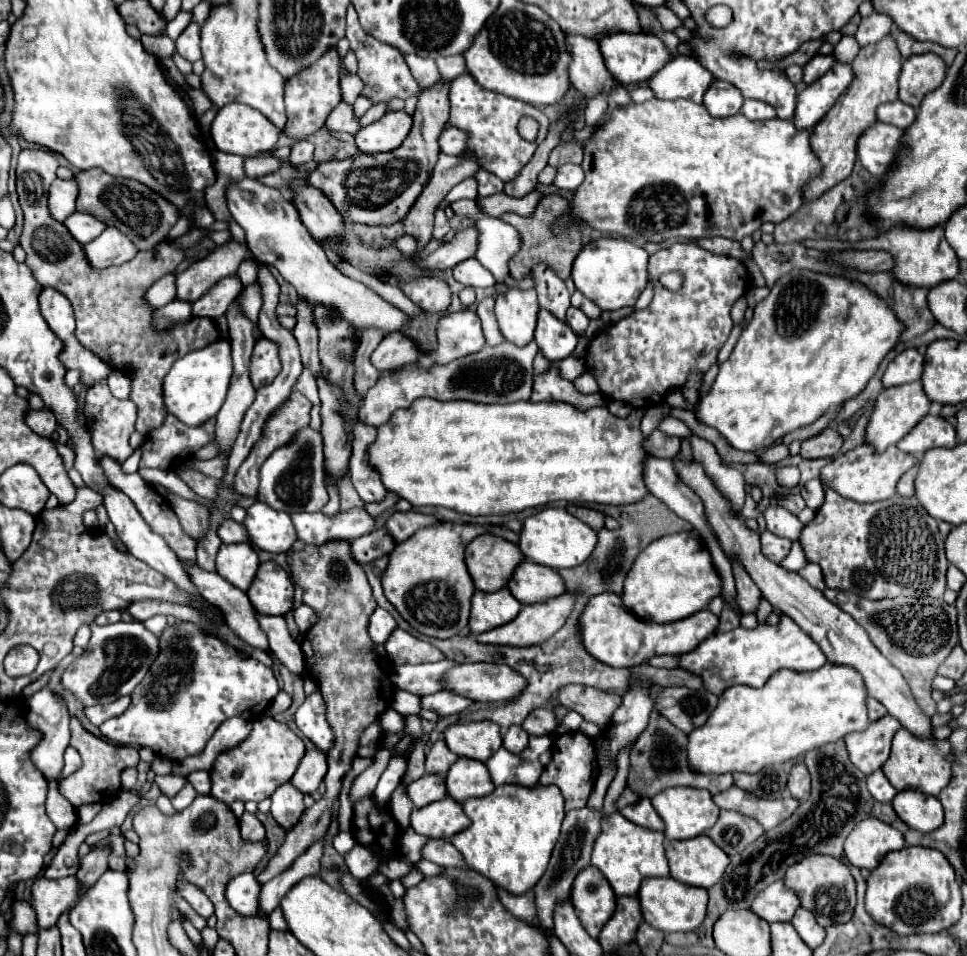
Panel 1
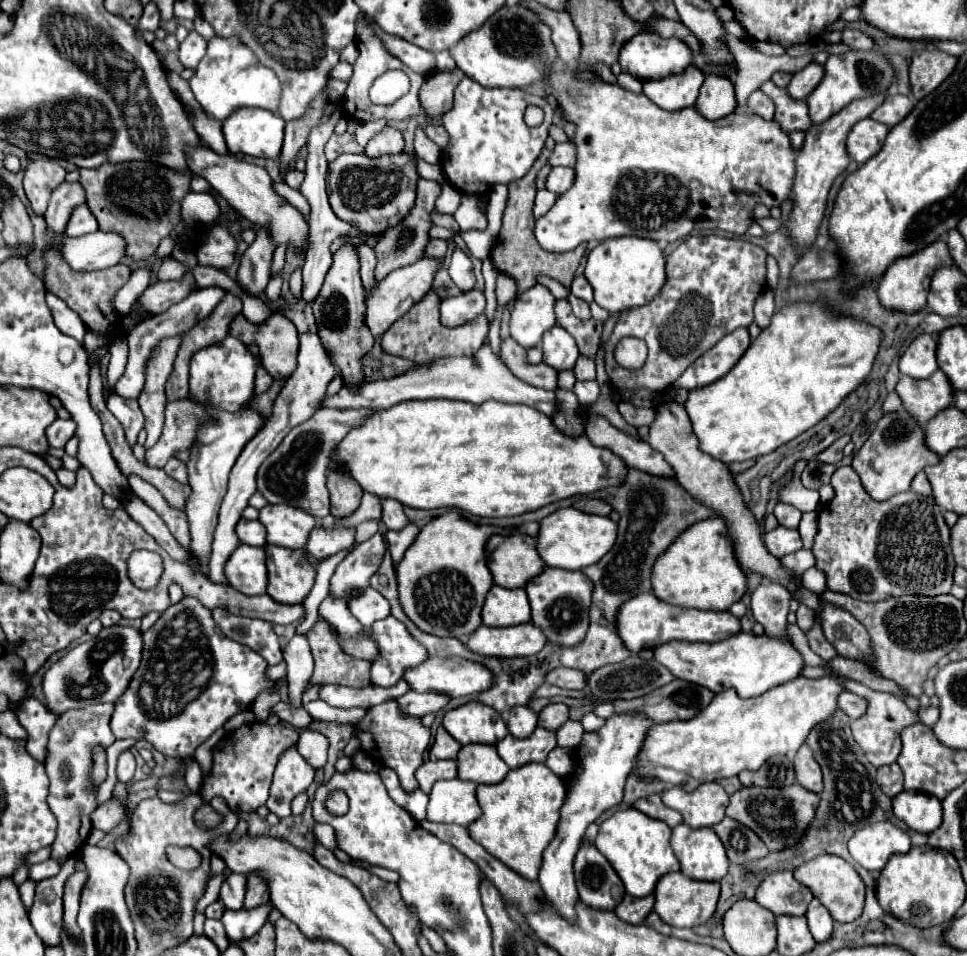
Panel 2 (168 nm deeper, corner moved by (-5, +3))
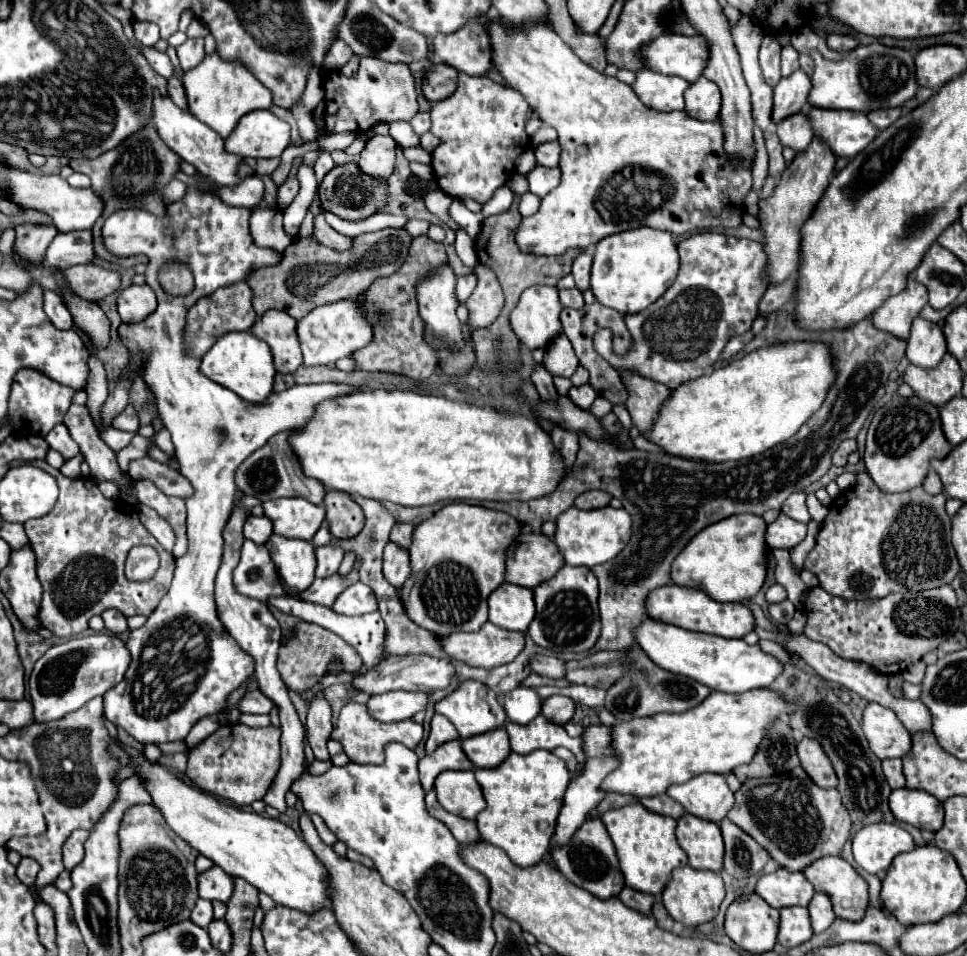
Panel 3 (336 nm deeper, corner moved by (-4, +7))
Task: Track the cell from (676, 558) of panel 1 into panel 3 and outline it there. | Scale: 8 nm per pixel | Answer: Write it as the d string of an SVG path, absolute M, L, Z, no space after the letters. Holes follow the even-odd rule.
M754 514L730 516L698 532L672 562L672 582L704 588L718 602L744 602L754 598L766 578L766 522Z

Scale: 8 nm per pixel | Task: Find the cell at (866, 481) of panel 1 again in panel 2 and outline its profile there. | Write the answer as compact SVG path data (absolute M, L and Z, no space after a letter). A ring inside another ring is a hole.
M891 412L883 414L877 422L875 430L867 438L867 442L859 448L859 452L851 460L851 468L859 474L863 488L873 500L887 500L899 492L909 490L911 480L917 472L921 472L929 464L937 464L939 456L923 444L923 426L915 424L915 420L907 412Z

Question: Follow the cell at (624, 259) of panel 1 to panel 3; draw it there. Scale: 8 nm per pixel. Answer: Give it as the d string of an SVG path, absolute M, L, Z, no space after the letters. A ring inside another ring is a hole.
M640 226L606 236L596 244L590 288L596 300L608 308L614 308L622 314L640 312L670 288L678 274L678 266L680 258L674 236L668 230Z

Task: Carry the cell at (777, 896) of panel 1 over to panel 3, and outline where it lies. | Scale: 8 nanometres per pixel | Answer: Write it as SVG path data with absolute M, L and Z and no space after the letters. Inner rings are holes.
M778 868L772 874L764 874L756 884L756 894L762 896L772 908L786 906L808 906L814 896L812 884L802 872L790 872Z

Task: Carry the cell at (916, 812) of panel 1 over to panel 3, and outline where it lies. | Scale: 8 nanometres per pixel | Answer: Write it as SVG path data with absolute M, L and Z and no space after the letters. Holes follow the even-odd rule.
M898 788L890 794L890 810L896 820L920 830L940 830L944 824L942 802L922 790Z

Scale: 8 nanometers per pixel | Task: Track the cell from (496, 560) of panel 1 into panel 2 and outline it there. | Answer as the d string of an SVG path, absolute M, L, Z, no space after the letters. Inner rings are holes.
M513 534L513 536L491 536L487 542L487 566L493 574L493 582L501 588L521 588L533 576L537 576L545 564L537 554L537 540L527 534Z

